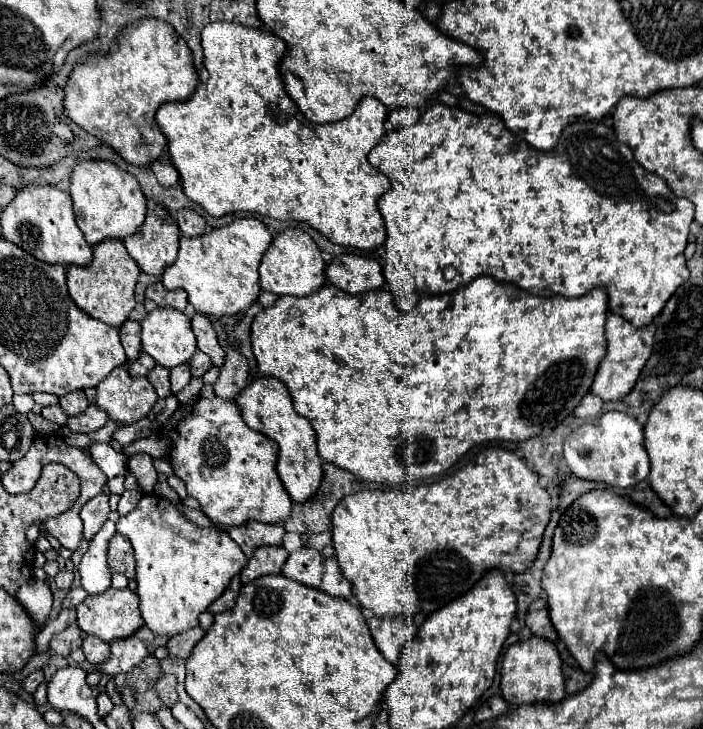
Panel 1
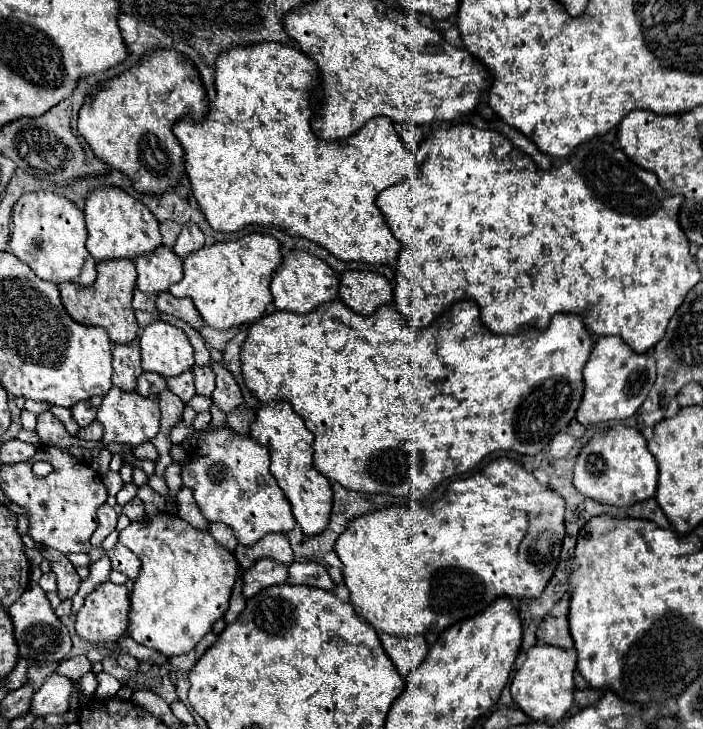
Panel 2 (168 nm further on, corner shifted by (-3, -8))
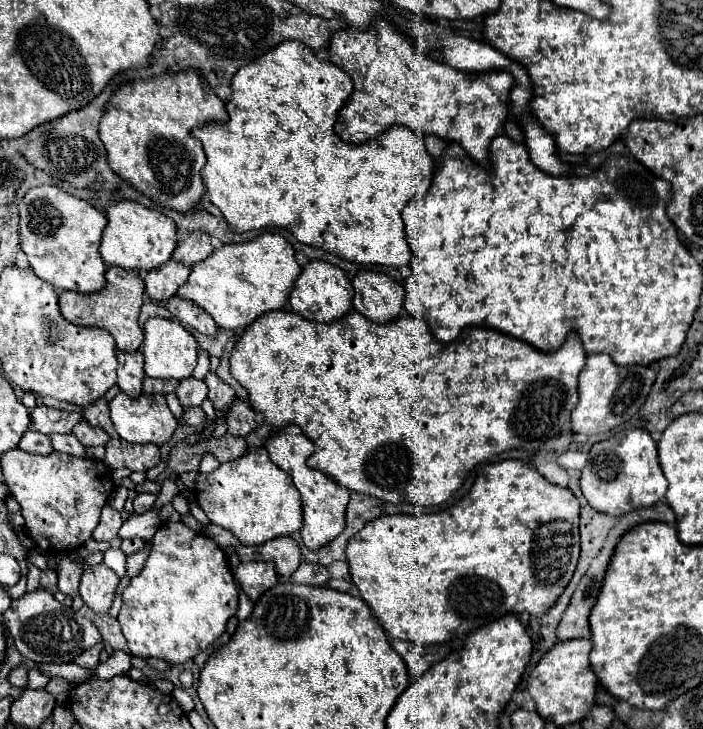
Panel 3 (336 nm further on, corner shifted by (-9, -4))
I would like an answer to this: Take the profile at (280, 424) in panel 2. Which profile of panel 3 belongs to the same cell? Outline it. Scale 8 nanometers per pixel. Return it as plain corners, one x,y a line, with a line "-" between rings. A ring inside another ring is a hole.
286,427
282,431
278,431
272,439
268,439
266,443
266,451
270,455
270,459
284,469
292,479
296,489
302,495
302,509
304,509
304,525
300,529
302,541
308,549
320,549
324,545
328,545
332,539
336,539
344,527
346,527
346,505
348,505
348,491
344,491
340,485
336,485
334,481
330,481
330,477
326,477
322,471
310,469
306,465
306,459
312,455
314,445
304,437
304,433
300,433
294,427

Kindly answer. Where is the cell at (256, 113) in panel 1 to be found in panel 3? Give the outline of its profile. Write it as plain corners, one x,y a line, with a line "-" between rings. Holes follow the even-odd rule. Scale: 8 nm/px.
284,41
282,45
274,47
270,53
256,59
254,63
250,63
246,67
240,67
238,73
234,75
234,81
232,81
232,99
226,103
230,119
222,125
204,125
204,127
198,127
198,129
192,131
192,135
196,139
200,139
204,151
206,151
206,165
202,169
202,179
206,183
210,201
224,213
228,225
238,233
246,233
246,231
276,225
276,227
288,229
300,243
330,251
330,253
334,253
334,255
338,255
346,261
360,263
360,265
402,267
402,265
410,263
412,251
408,247
408,241
402,239
404,237
404,223
400,219
400,211
414,195
426,193
430,189
430,181
432,181
432,175
434,175
434,159
426,151
424,141
412,131
402,131
402,127
392,127
392,131
386,131
382,139
374,139
374,141
368,141
368,143
362,143
362,145
344,143
334,133
334,123
336,123
338,111
346,103
346,81
352,81
350,75
346,75
340,67
336,67
330,61
320,61
310,47
300,45
298,41

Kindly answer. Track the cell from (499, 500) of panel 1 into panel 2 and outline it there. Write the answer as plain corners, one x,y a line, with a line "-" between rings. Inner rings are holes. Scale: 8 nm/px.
500,457
486,465
486,475
474,473
470,477
452,481
444,497
432,505
388,505
388,507
382,507
352,519
352,523
346,525
344,533
340,533
340,537
336,539
334,551
338,559
344,563
342,575
344,575
346,587
350,589
350,601
356,607
356,613
362,615
374,629
384,631
388,635
416,635
416,633
428,633
428,631
442,633
446,627
478,615
478,611
484,611
484,607
498,597
538,597
544,591
548,577
552,577
556,569
562,539
564,539
564,499
556,495
550,487
540,485
536,477
530,471
526,471
522,465
518,465
516,461
508,457

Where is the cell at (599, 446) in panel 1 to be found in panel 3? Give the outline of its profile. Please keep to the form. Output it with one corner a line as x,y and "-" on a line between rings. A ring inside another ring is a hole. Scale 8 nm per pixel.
638,427
624,431
624,437
612,437
596,443
588,453
588,461
580,477
582,493
590,507
598,513
620,517
662,501
668,489
668,481
658,465
656,455
656,443
652,441
650,433

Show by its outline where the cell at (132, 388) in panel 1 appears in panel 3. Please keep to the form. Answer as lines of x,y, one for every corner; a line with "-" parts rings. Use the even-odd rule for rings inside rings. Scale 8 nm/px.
118,393
116,399
110,401
110,417
118,435
128,443
154,443
160,447
170,441
172,433
178,427
178,421
168,409
162,395
140,395
138,399
130,399
126,397
126,393

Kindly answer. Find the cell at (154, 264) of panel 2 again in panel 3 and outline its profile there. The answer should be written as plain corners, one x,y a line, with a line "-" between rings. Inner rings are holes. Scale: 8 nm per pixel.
170,259
166,265
152,269
144,275
146,283
146,295
154,301
166,303
172,295
176,295
178,287
188,281
190,269
186,265
176,265
174,259

